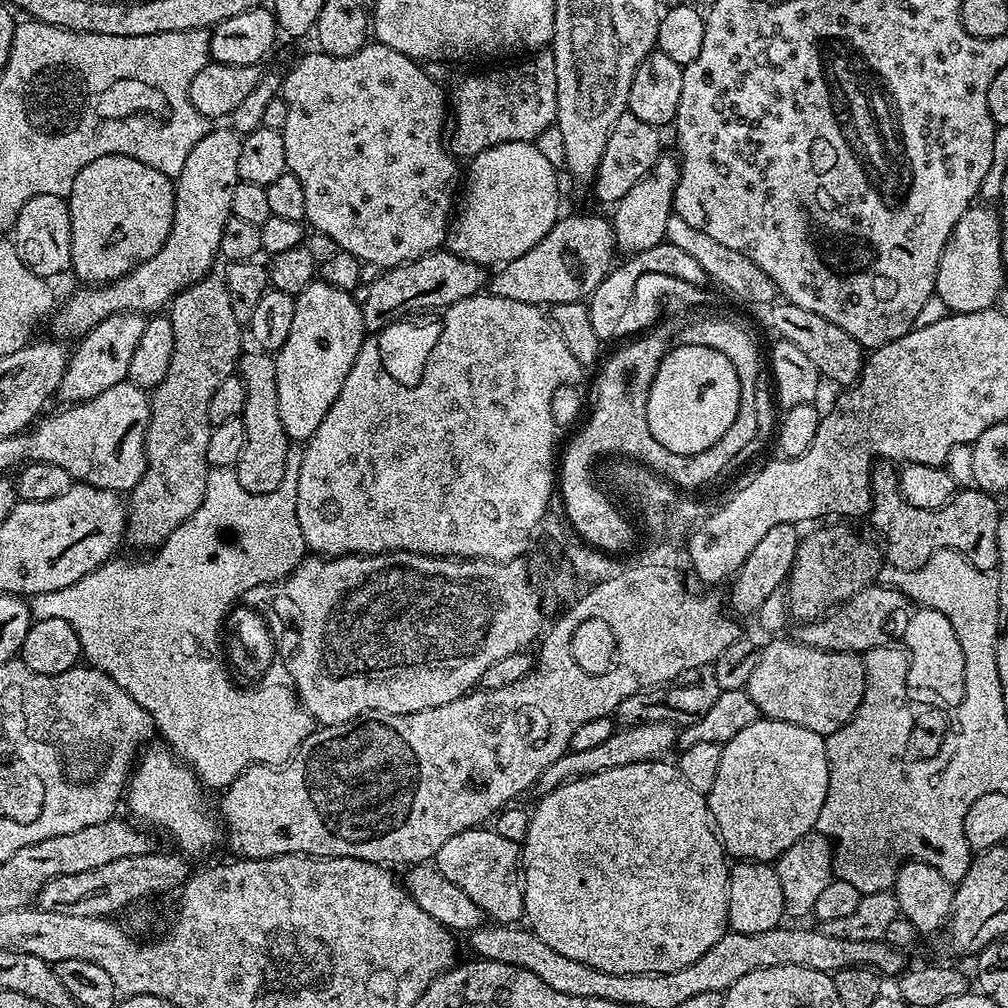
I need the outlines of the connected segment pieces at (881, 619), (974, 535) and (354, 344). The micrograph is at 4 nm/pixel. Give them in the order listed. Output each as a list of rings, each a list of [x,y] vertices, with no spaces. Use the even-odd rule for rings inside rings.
[[[869,586],[817,620],[801,623],[794,636],[799,643],[818,650],[863,654],[891,645],[900,638],[906,630],[909,615],[910,601],[897,588]]]
[[[880,462],[870,473],[872,511],[870,521],[876,527],[875,535],[882,541],[882,552],[887,563],[898,570],[918,570],[938,550],[962,553],[975,568],[995,572],[998,562],[998,518],[1001,505],[991,492],[976,486],[957,491],[952,501],[938,510],[922,510],[900,493],[898,472],[891,463]],[[880,536],[881,537],[880,537]],[[884,539],[884,544],[883,540]]]
[[[317,278],[296,297],[290,335],[274,356],[278,382],[278,415],[282,417],[282,430],[286,430],[289,441],[307,442],[314,430],[322,426],[322,418],[326,418],[326,410],[334,406],[334,398],[338,398],[346,382],[346,374],[350,374],[350,366],[354,366],[354,358],[358,358],[358,350],[365,339],[364,310],[361,301],[353,293],[338,290],[338,286],[330,286],[325,280]]]

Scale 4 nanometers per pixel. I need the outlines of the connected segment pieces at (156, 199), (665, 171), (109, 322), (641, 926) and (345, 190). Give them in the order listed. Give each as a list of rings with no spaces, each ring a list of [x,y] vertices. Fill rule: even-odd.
[[[107,156],[82,166],[74,186],[66,197],[70,210],[70,250],[72,251],[71,275],[76,275],[80,282],[88,286],[99,286],[122,278],[142,262],[154,258],[170,234],[174,222],[176,190],[173,181],[166,174],[146,166],[129,156]]]
[[[662,154],[654,166],[641,180],[634,182],[624,197],[616,201],[611,209],[610,223],[616,239],[616,247],[621,253],[635,254],[650,250],[650,246],[665,243],[666,222],[674,219],[672,199],[680,177],[680,161],[675,155]]]
[[[119,312],[110,318],[102,318],[98,326],[79,337],[80,344],[71,349],[66,374],[62,374],[62,382],[58,393],[65,405],[79,404],[82,400],[98,398],[98,394],[110,390],[110,386],[118,386],[128,380],[130,361],[134,350],[142,338],[142,330],[146,330],[148,320],[139,312]]]
[[[667,759],[654,762],[634,762],[630,766],[618,766],[614,770],[602,770],[602,774],[590,774],[569,784],[558,786],[550,794],[537,799],[536,809],[530,812],[530,830],[522,845],[522,887],[524,889],[524,916],[527,927],[566,958],[586,962],[594,970],[606,970],[610,974],[642,974],[643,972],[669,972],[682,970],[690,962],[698,962],[718,938],[729,931],[728,926],[728,874],[729,861],[719,835],[710,823],[710,813],[705,793],[694,790],[686,778]]]
[[[369,42],[349,56],[328,56],[319,50],[313,50],[304,56],[288,73],[282,76],[282,95],[288,103],[284,141],[286,142],[286,166],[288,171],[302,182],[302,191],[306,193],[306,214],[304,220],[313,224],[315,231],[332,238],[339,251],[354,254],[365,265],[377,264],[380,270],[397,268],[408,260],[416,260],[437,251],[448,239],[448,225],[454,212],[456,196],[457,157],[446,147],[446,117],[450,104],[446,92],[436,85],[436,80],[427,72],[427,67],[411,60],[406,54],[394,50],[379,42]]]

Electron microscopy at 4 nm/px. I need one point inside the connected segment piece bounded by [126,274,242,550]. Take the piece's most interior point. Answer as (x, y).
(207, 349)

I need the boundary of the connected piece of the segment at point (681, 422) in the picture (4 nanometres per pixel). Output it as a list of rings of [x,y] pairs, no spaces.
[[[677,343],[658,366],[657,376],[649,386],[649,428],[654,438],[667,450],[680,455],[701,454],[722,438],[738,414],[740,388],[738,374],[727,356],[709,346]]]

